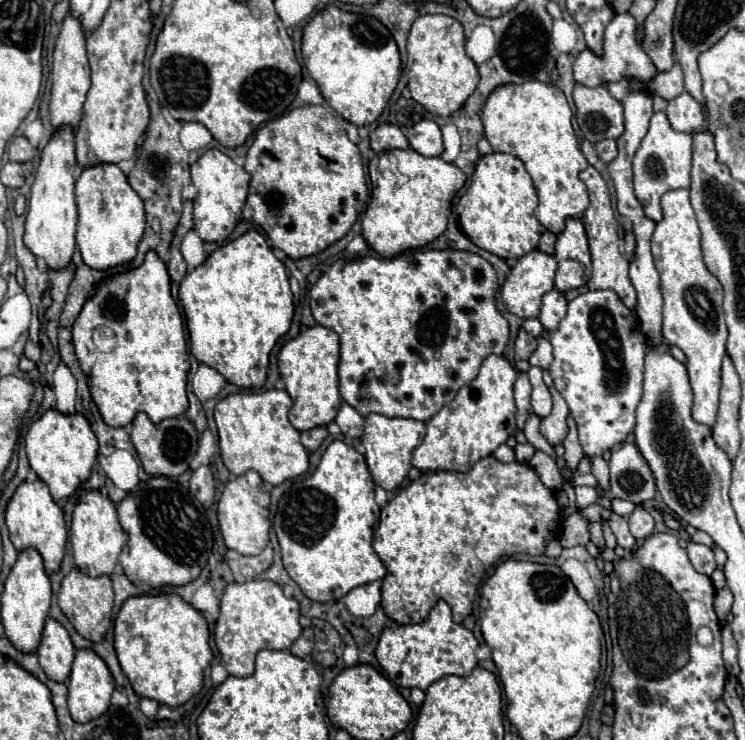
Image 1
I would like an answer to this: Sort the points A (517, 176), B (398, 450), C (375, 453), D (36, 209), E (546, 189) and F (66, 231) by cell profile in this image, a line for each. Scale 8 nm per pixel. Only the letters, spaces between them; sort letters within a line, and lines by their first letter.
A
B C
D F
E

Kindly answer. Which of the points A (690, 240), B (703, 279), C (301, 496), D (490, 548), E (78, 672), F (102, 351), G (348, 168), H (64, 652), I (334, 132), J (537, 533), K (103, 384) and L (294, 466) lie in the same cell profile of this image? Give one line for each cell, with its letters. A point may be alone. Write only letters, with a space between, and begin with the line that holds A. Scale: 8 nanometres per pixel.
A B
C
D J
E
F K
G I
H
L

